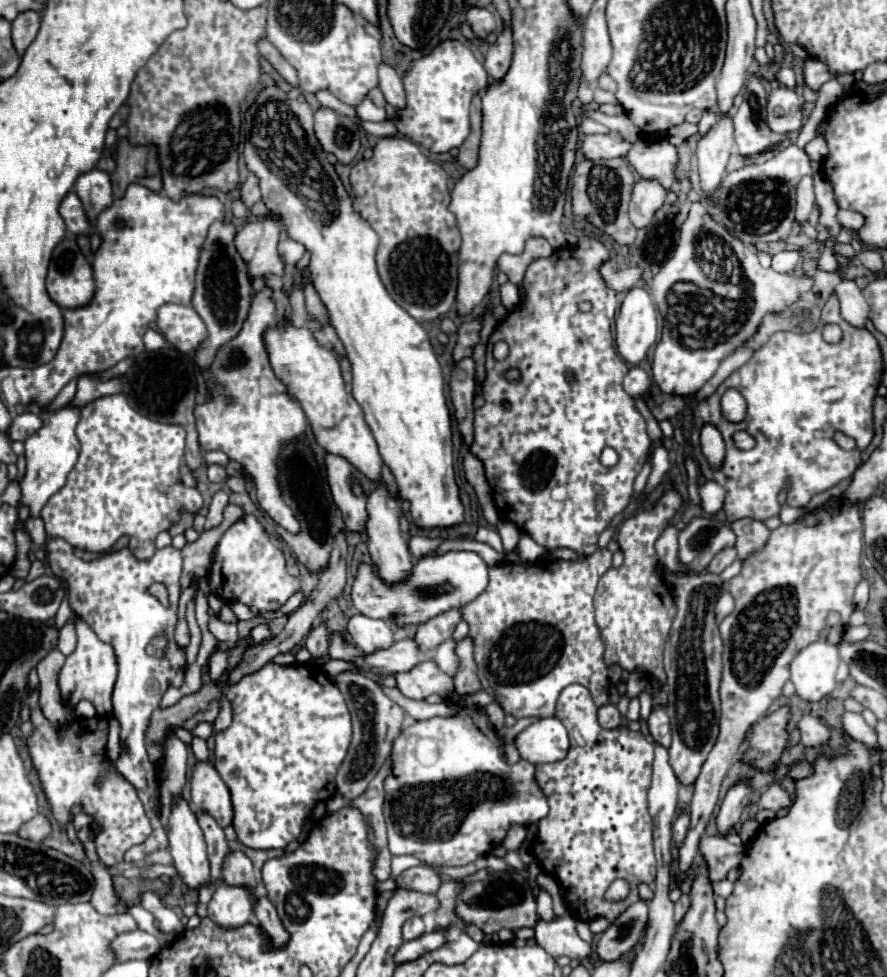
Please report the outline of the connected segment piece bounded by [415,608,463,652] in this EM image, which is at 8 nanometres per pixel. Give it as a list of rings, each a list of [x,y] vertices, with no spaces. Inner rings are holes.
[[[451,608],[449,612],[443,612],[441,616],[435,616],[433,620],[427,620],[425,624],[419,626],[417,634],[415,634],[415,642],[419,644],[419,648],[431,650],[435,646],[439,646],[441,642],[449,640],[455,632],[455,626],[463,620],[461,608]]]

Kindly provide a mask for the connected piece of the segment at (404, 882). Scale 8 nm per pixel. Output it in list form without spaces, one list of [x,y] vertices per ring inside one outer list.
[[[419,866],[419,868],[409,868],[405,872],[401,872],[395,882],[399,884],[399,888],[405,890],[417,890],[417,892],[425,892],[425,894],[437,894],[441,888],[441,878],[435,870]]]

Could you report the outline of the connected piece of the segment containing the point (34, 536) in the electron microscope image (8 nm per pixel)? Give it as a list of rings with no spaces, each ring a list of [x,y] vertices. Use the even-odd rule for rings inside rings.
[[[27,518],[25,526],[27,526],[27,530],[29,530],[29,536],[32,542],[36,546],[42,547],[43,544],[45,544],[45,540],[47,540],[47,534],[43,520],[39,520],[39,518]],[[35,524],[37,524],[37,526],[35,526]]]

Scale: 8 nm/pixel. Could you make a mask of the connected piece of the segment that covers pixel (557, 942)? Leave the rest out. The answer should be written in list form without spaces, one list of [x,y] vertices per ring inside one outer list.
[[[565,912],[551,922],[539,920],[535,926],[535,940],[551,956],[569,956],[573,960],[589,960],[595,954],[593,942],[579,938],[575,930],[575,918],[571,912]]]

